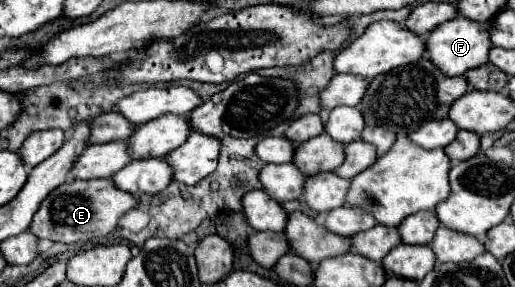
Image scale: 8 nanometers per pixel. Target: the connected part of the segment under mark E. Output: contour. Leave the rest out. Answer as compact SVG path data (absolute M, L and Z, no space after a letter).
M109 178L71 180L57 186L57 190L53 190L53 194L49 194L45 202L41 202L37 214L33 216L29 232L33 232L37 238L49 238L53 242L87 242L91 238L101 238L113 232L117 228L119 216L135 206L137 198L115 188L115 184Z

